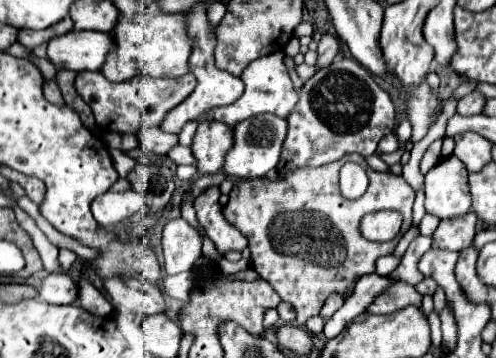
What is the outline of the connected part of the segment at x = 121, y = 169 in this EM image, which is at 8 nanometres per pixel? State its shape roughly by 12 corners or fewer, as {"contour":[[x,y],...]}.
{"contour":[[111,149],[111,159],[119,177],[127,177],[135,159],[119,149]]}

